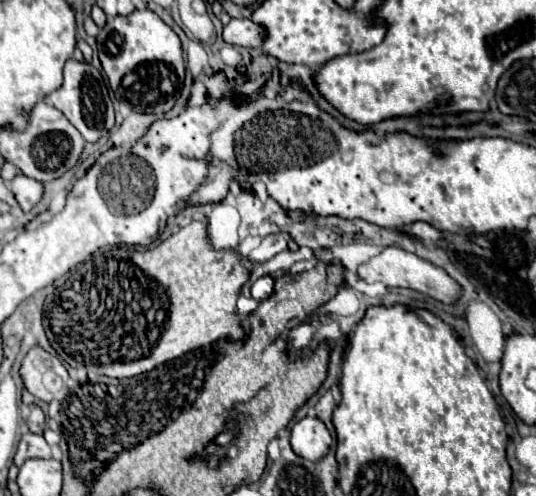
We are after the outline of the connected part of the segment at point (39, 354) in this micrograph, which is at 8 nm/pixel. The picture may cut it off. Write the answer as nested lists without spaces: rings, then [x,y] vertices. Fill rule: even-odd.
[[[32,348],[20,368],[24,386],[42,402],[64,402],[68,396],[68,372],[62,362],[42,348]]]

